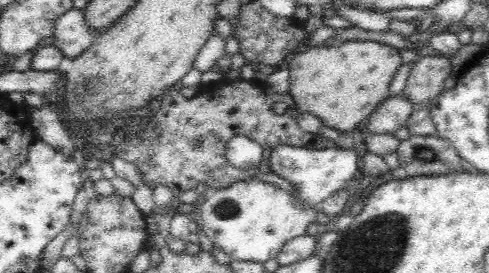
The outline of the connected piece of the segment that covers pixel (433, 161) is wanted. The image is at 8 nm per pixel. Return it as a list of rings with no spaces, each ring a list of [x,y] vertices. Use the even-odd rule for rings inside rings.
[[[410,136],[400,142],[396,153],[399,167],[404,168],[409,177],[467,172],[452,143],[438,136]]]

